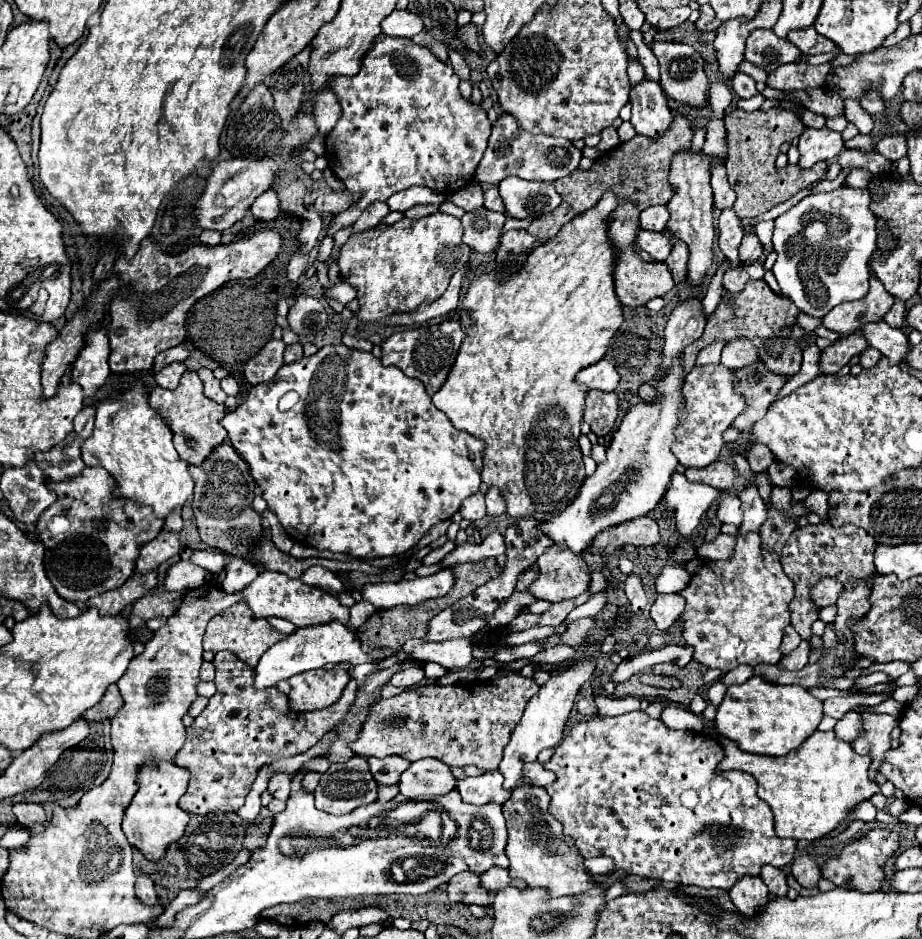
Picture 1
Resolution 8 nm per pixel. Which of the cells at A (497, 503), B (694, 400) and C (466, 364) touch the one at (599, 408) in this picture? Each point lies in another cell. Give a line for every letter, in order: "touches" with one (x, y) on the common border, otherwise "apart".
A: apart
B: apart
C: touches (584, 405)

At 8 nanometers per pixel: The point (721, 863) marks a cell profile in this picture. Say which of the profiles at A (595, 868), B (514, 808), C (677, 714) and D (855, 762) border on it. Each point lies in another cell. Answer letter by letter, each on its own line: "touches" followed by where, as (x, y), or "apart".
A: touches (604, 856)
B: touches (561, 824)
C: touches (678, 729)
D: touches (767, 804)

